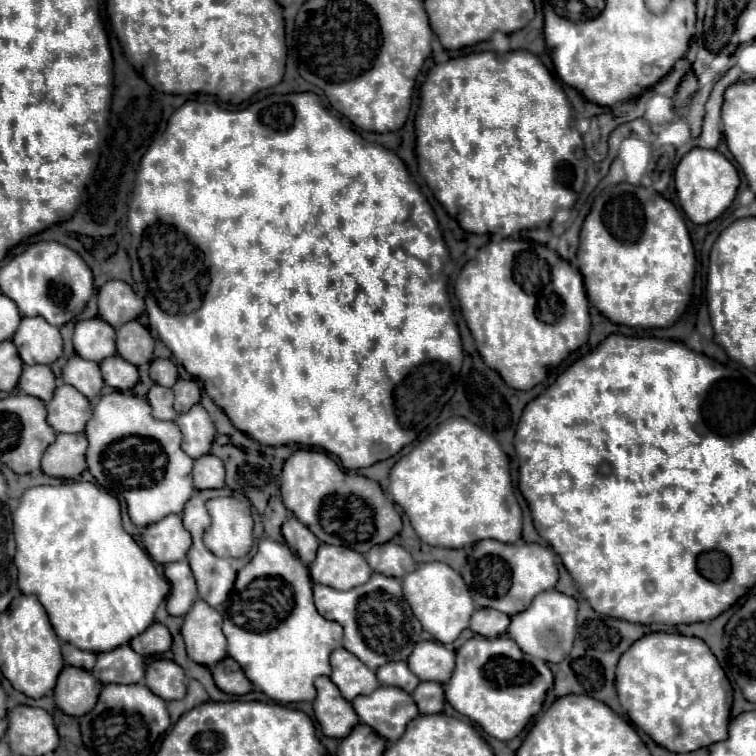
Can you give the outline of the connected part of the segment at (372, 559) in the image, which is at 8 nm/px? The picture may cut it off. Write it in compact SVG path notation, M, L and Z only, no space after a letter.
M386 542L370 548L366 560L374 572L380 572L384 576L394 576L394 578L402 578L414 572L416 568L416 562L410 556L410 552L396 542Z

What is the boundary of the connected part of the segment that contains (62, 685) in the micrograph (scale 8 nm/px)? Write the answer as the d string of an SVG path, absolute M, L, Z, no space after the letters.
M64 666L54 688L56 706L68 716L84 716L94 708L102 682L96 680L90 672L74 666Z

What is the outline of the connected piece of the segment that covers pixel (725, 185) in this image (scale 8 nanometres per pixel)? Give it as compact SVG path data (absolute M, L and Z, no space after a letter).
M692 148L688 154L682 156L674 170L674 182L676 182L676 194L678 202L684 210L684 214L694 222L694 224L708 224L714 218L718 218L732 202L740 184L738 170L734 164L722 156L716 150L706 150L706 148Z

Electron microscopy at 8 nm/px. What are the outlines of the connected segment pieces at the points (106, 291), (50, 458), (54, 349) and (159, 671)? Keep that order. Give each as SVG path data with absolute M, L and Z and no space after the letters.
M110 280L98 290L98 308L98 316L118 330L122 324L142 314L144 300L140 300L126 282Z
M58 434L56 442L50 444L50 448L46 448L46 452L42 456L42 470L54 478L76 480L86 470L86 462L84 462L86 448L88 448L88 440L84 434Z
M24 316L12 342L24 364L52 364L62 356L62 336L58 328L40 316Z
M160 658L148 664L146 686L162 700L180 700L186 694L186 676L176 662Z

